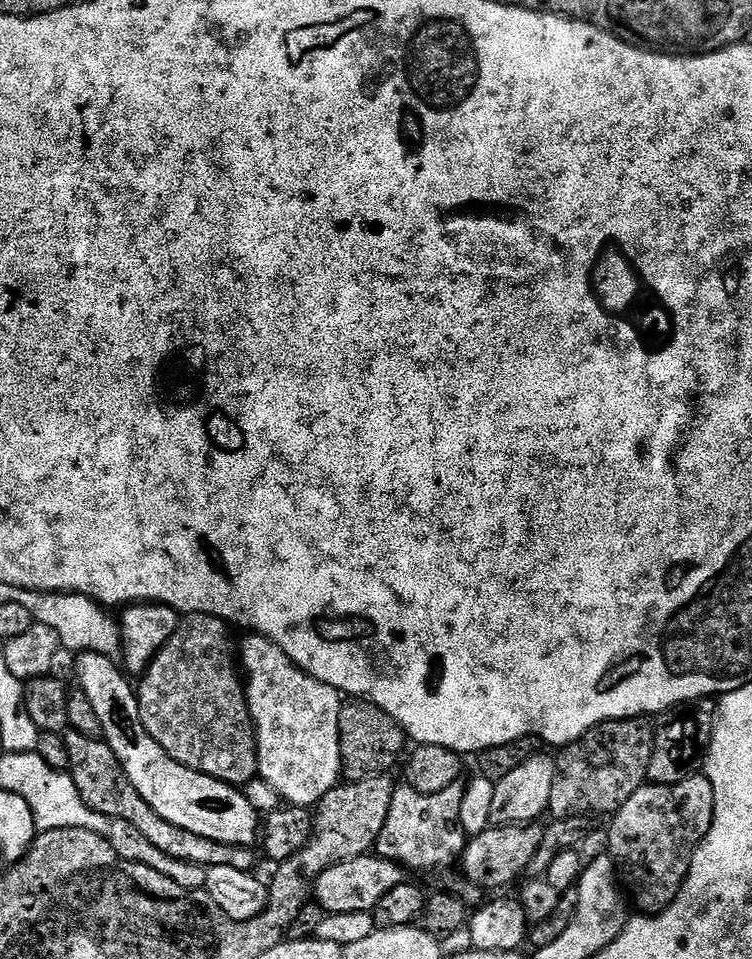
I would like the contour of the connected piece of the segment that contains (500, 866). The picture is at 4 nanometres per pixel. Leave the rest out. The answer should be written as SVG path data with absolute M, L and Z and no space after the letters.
M540 822L530 824L497 824L490 826L482 834L471 837L464 845L462 865L467 883L481 890L504 888L512 884L521 875L527 873L530 862L538 846L542 846L545 825Z

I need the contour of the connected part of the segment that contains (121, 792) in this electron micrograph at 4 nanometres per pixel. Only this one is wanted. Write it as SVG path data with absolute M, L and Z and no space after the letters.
M67 731L63 733L66 750L70 750L70 775L74 786L78 786L78 794L98 814L108 817L109 821L121 820L131 822L142 835L158 850L170 854L170 858L178 858L182 862L194 862L203 868L230 866L234 870L252 872L255 869L256 856L253 849L239 844L223 844L214 842L214 838L202 838L202 834L190 834L190 830L182 830L166 818L158 818L150 806L146 806L146 798L134 790L130 778L126 778L126 770L118 762L114 750L103 740L87 736L81 732Z

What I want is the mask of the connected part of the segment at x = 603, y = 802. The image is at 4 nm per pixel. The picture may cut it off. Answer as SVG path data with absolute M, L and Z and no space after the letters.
M633 718L630 720L607 720L598 726L594 726L590 730L586 730L586 734L582 734L582 738L578 738L572 744L565 744L559 749L560 756L557 755L555 757L556 769L554 770L554 787L550 789L550 802L548 803L548 812L550 813L552 820L569 820L575 816L592 816L593 814L597 814L596 812L608 812L607 814L614 814L617 810L619 810L619 808L621 808L622 805L626 803L626 801L630 798L630 794L634 794L640 788L644 787L646 781L648 780L648 767L650 766L650 758L652 757L652 751L654 750L654 728L651 723L648 725L646 721L647 719L644 718Z

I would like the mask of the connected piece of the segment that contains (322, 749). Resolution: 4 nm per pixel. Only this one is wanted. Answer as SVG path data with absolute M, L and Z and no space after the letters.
M255 634L245 635L245 640L238 644L238 664L242 669L243 679L246 681L246 695L248 698L248 709L252 715L252 724L256 728L256 753L258 754L258 766L260 767L258 776L265 784L271 786L275 790L277 797L281 801L287 802L289 805L298 808L311 809L319 804L320 799L326 795L329 790L335 788L342 780L342 769L340 767L340 709L342 707L341 693L337 692L334 686L330 686L326 682L318 682L318 678L314 678L310 674L306 674L298 667L286 653L283 652L272 640L267 636L257 636Z

